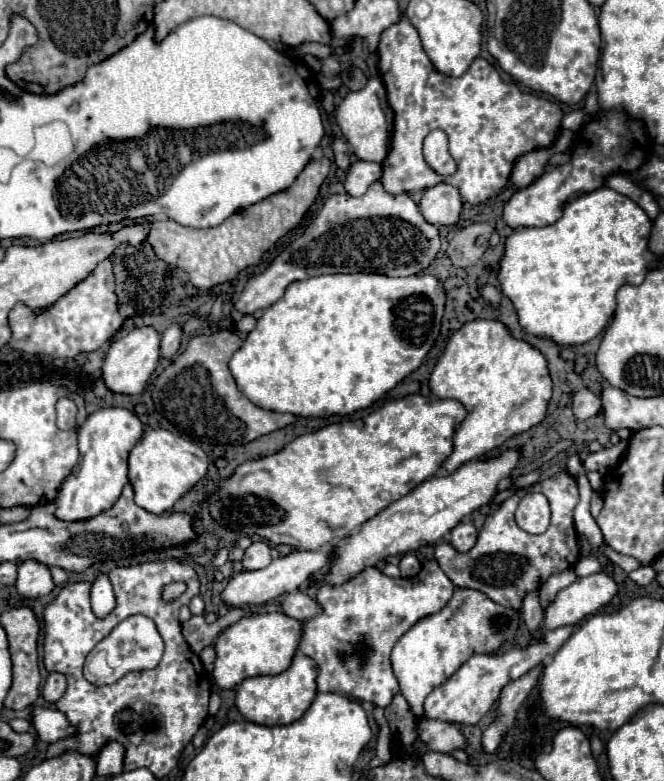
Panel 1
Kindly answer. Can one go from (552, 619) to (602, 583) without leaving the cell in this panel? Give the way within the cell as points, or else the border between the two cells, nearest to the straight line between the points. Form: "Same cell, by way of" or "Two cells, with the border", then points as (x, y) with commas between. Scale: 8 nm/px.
Same cell, by way of (563, 609), (601, 592)

